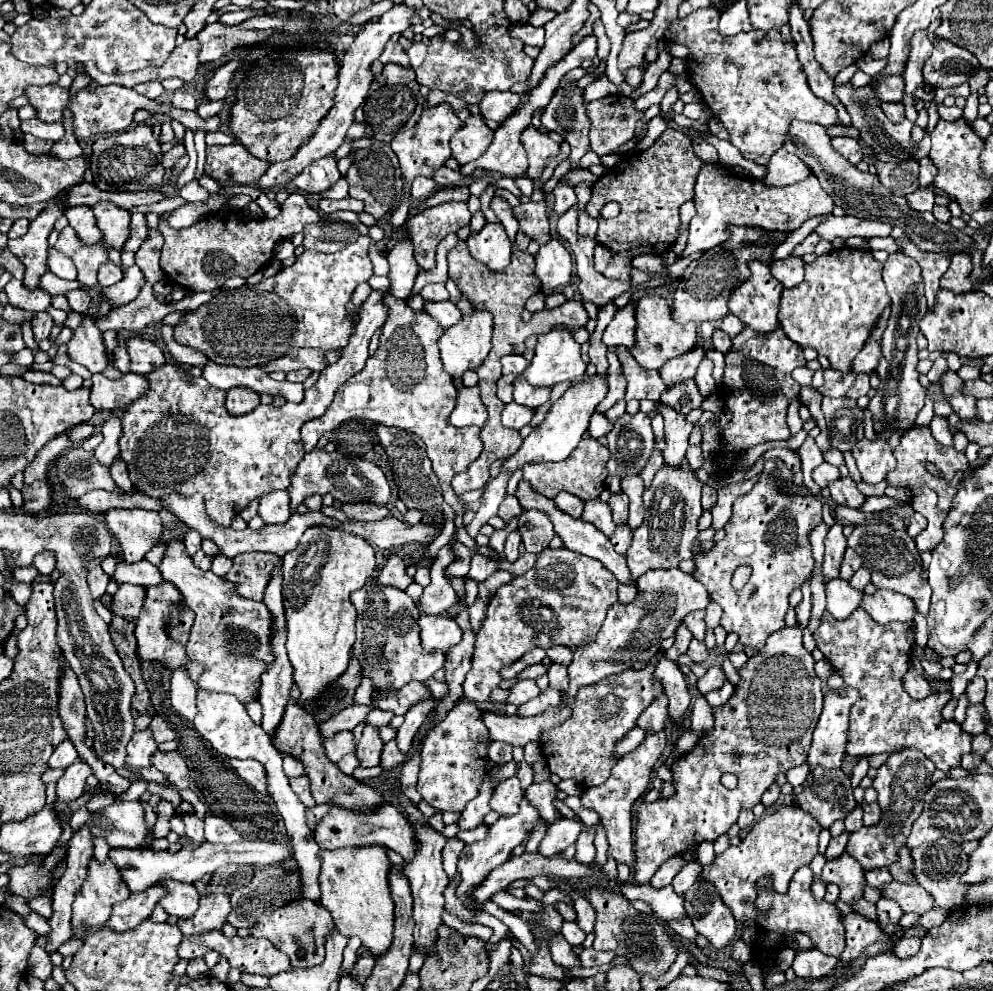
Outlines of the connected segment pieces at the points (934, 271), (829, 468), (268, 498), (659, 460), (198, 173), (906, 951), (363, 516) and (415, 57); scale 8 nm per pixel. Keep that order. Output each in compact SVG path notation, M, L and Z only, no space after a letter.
M908 240L900 252L914 258L922 268L922 280L924 280L924 292L926 292L927 306L932 308L932 300L936 296L936 290L940 288L940 278L950 266L950 256L940 252L924 252L920 250L912 240Z
M822 462L822 464L812 472L812 478L814 478L814 482L816 482L820 488L826 488L828 482L840 478L840 472L838 472L836 466L832 466L832 464L828 464L828 462Z
M276 490L260 496L260 508L258 514L264 518L266 524L282 524L290 516L288 508L288 492Z
M654 448L654 452L652 452L652 456L650 456L650 460L646 462L646 466L644 466L644 472L640 474L642 476L642 480L644 480L644 484L648 484L648 482L652 482L652 478L654 478L654 474L662 468L662 464L664 464L664 458L662 458L662 452L658 450L658 448Z
M200 130L194 132L194 143L197 151L197 168L195 171L195 179L200 179L204 174L204 166L206 163L206 142L205 142L206 131Z
M902 938L902 940L898 940L898 944L894 948L894 954L898 958L910 958L918 950L920 950L920 938Z
M348 502L348 504L342 504L342 512L348 518L354 518L358 522L374 522L388 516L388 508L376 502Z
M414 42L410 48L408 48L408 58L410 58L410 66L412 68L418 68L422 62L424 62L424 56L426 56L426 44L424 42Z

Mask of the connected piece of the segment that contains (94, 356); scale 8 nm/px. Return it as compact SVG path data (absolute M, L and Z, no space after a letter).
M84 316L82 324L72 332L68 346L68 356L72 362L78 362L86 366L92 374L102 372L106 368L106 354L104 354L104 342L102 332L96 328L94 320L90 316Z

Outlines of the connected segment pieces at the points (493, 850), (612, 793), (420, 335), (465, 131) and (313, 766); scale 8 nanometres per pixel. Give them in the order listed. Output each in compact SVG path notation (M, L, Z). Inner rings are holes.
M524 798L524 800L520 802L520 810L518 810L516 814L512 814L512 816L500 816L498 822L490 826L488 836L486 836L484 840L464 846L464 850L462 850L462 854L460 854L460 862L458 862L458 872L460 872L460 876L462 876L460 886L458 886L458 898L464 902L464 906L468 906L468 904L472 902L472 900L468 900L468 896L466 896L466 890L476 888L476 884L480 884L480 880L484 880L484 876L486 876L492 868L498 868L500 864L504 864L504 862L510 858L512 850L514 850L516 846L520 846L520 844L526 840L528 832L538 824L538 820L540 820L538 810Z
M648 732L646 738L644 738L644 742L636 750L624 754L616 762L616 768L612 768L612 774L610 774L610 778L604 784L600 784L596 788L588 788L580 796L580 800L582 800L584 806L594 808L600 814L600 820L604 824L604 830L606 830L608 842L610 842L608 856L616 858L616 862L624 862L628 866L634 864L632 806L650 788L650 778L652 778L656 762L660 760L660 756L664 752L664 746L666 746L666 734L664 732L656 732L656 734Z
M388 296L384 304L388 304L390 316L382 326L380 348L368 358L363 370L354 374L340 386L340 392L336 392L334 402L326 412L328 432L348 420L370 420L372 424L392 426L420 436L426 444L444 500L450 504L460 502L452 492L450 480L456 474L466 472L476 456L480 456L482 440L478 426L456 428L448 422L450 412L456 406L456 388L440 360L438 338L444 328L426 312L414 312L404 300Z
M470 116L452 136L452 158L456 158L462 166L476 160L480 154L486 152L492 136L494 132L480 120L480 116Z
M294 702L286 704L284 716L282 716L276 732L272 734L272 744L278 752L294 756L296 760L300 760L304 764L306 776L310 778L310 784L312 784L312 796L318 804L332 802L332 806L340 804L342 808L376 808L376 804L384 802L374 788L354 780L352 776L346 776L336 764L332 764L324 756L324 746L322 746L322 736L318 732L318 724L314 722L312 714L308 710L304 710L302 706L298 706Z

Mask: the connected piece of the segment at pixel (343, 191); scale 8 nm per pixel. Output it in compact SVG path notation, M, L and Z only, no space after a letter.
M340 178L336 184L334 184L334 188L328 188L324 194L320 194L318 196L318 200L322 200L322 198L344 198L344 196L348 196L348 182L344 180L344 178Z

